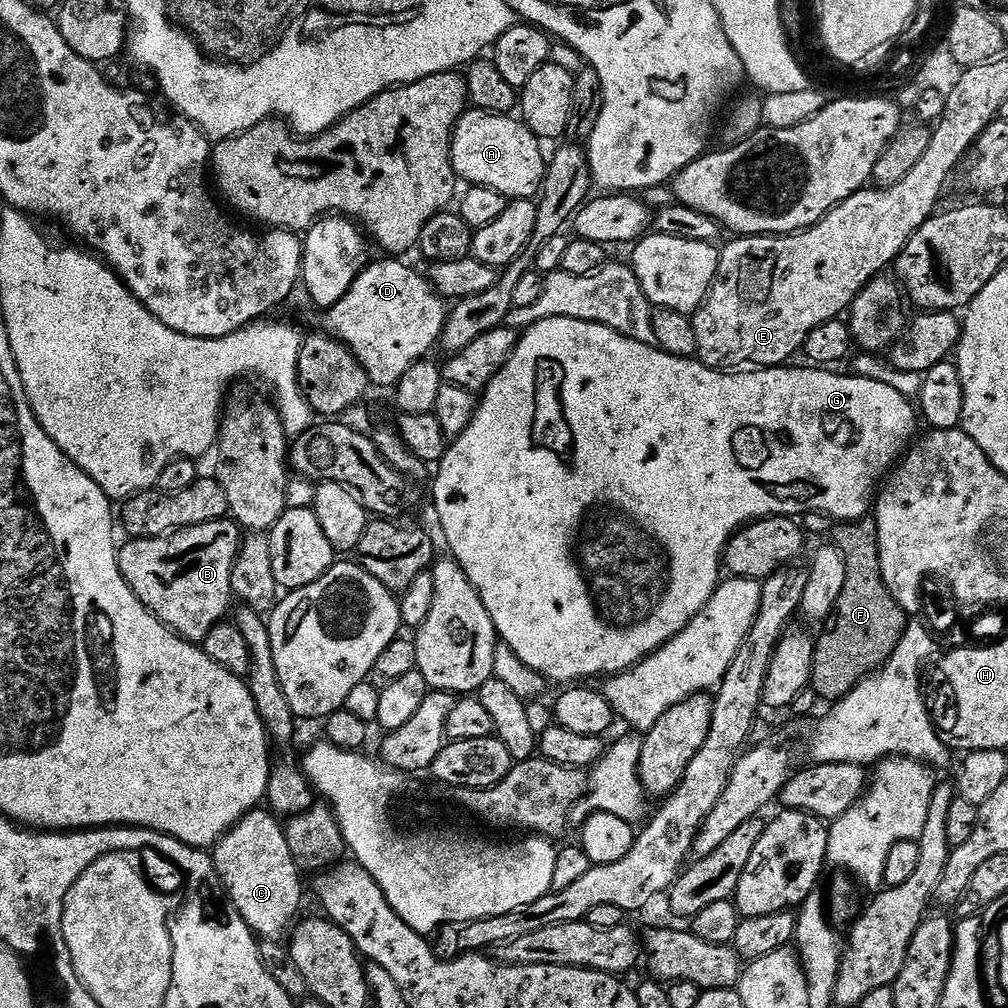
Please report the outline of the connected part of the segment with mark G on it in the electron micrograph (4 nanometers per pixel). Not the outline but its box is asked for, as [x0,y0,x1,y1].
[432,317,918,686]

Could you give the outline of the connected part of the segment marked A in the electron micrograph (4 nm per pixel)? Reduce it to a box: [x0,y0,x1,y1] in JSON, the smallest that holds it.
[452,110,546,200]

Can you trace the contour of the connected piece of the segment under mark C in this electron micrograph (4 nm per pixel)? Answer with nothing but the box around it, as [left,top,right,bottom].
[214,810,304,940]

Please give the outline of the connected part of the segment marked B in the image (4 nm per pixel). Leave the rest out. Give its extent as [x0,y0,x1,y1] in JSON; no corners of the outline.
[119,518,242,645]

